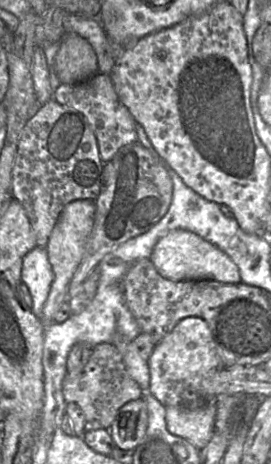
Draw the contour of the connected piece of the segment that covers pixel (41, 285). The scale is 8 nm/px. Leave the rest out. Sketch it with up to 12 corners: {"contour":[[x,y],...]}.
{"contour":[[46,247],[23,258],[22,281],[40,321],[54,274]]}

